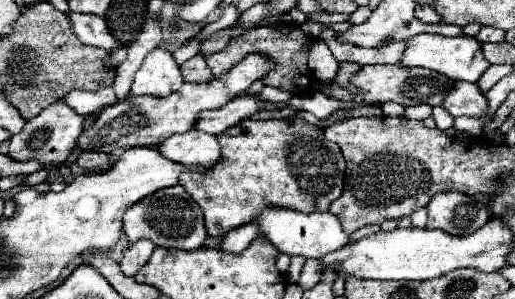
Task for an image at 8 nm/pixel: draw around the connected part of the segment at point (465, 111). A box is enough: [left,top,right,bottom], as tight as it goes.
[441,82,487,116]

